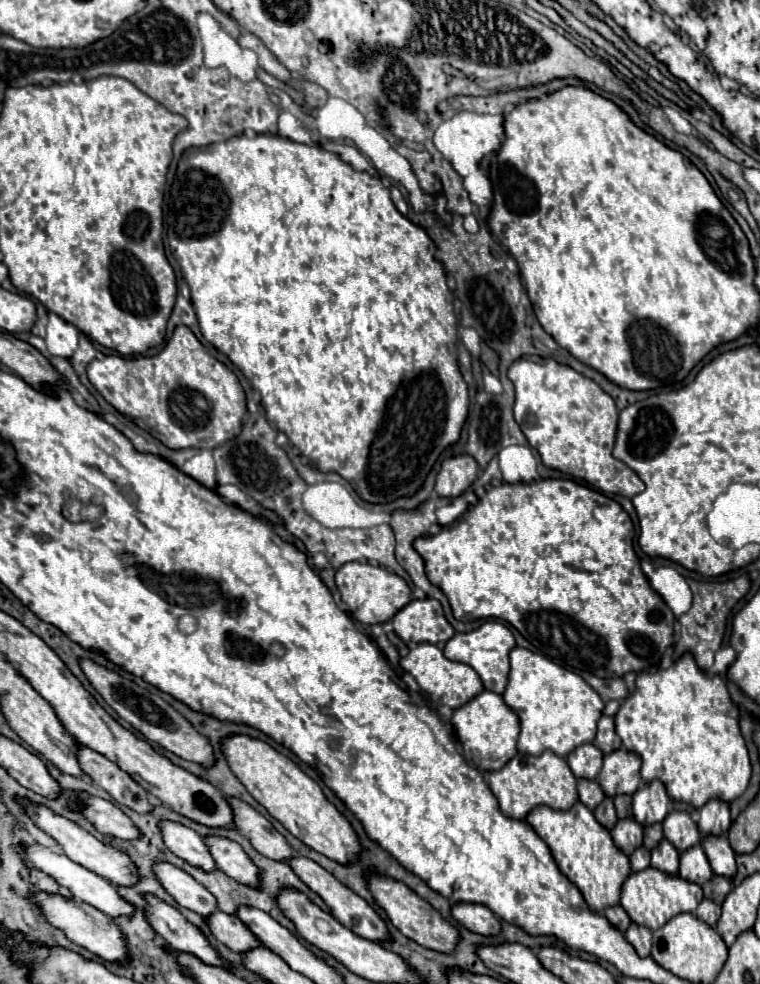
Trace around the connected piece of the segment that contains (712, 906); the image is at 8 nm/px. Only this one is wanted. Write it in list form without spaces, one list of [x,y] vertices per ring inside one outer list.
[[[702,899],[694,913],[696,913],[702,921],[706,921],[708,925],[716,927],[716,921],[718,921],[718,917],[720,917],[720,905],[714,903],[714,901],[710,901],[710,899]]]

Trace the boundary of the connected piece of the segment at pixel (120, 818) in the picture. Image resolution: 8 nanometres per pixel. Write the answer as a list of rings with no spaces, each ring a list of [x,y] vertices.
[[[70,791],[70,797],[78,797],[84,801],[84,805],[86,805],[84,817],[90,819],[100,833],[106,833],[106,835],[112,835],[118,839],[126,839],[126,841],[130,841],[134,837],[142,837],[142,833],[138,833],[138,827],[130,821],[130,817],[126,817],[110,801],[92,797],[82,791]]]

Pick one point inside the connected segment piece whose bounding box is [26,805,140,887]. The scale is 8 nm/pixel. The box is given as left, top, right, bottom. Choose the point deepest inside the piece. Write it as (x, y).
(83, 848)

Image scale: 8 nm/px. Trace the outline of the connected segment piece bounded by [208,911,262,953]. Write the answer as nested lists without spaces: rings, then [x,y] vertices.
[[[214,913],[208,917],[210,929],[212,933],[224,943],[228,945],[232,951],[246,951],[246,949],[256,949],[262,947],[262,943],[258,941],[258,937],[254,937],[254,933],[250,933],[250,929],[246,929],[244,921],[238,921],[236,915],[228,915],[228,913]]]

